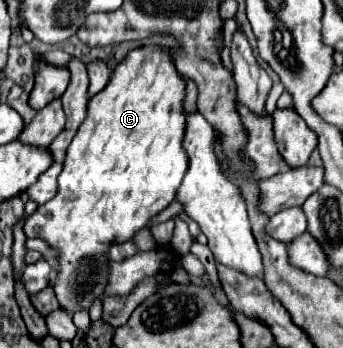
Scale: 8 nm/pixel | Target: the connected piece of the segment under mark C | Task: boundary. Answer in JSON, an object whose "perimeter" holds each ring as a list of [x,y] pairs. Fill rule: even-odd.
{"perimeter":[[[147,45],[129,51],[121,63],[117,63],[107,87],[89,99],[87,119],[67,149],[57,195],[45,205],[39,205],[23,225],[27,237],[41,237],[51,247],[59,249],[55,273],[49,283],[55,287],[61,309],[71,315],[81,309],[87,311],[93,299],[103,297],[105,277],[109,273],[109,259],[105,257],[109,245],[129,241],[149,223],[151,217],[163,211],[175,199],[177,189],[187,173],[189,157],[183,147],[187,121],[183,101],[187,81],[175,67],[173,51],[175,49]]]}

